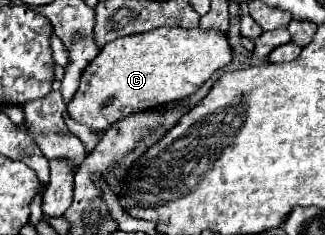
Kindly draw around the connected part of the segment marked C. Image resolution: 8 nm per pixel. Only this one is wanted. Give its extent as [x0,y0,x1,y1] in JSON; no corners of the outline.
[69,27,233,131]

